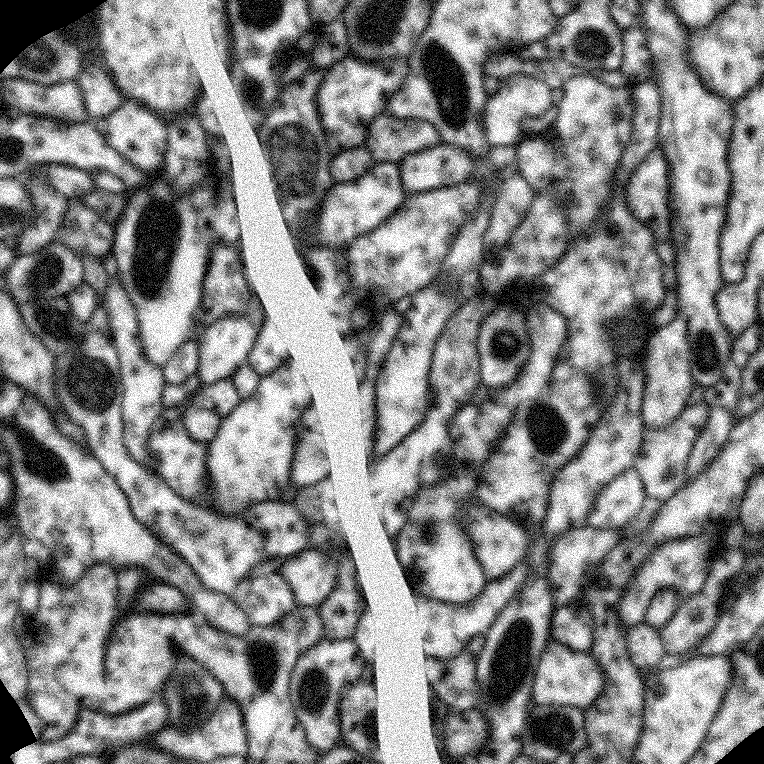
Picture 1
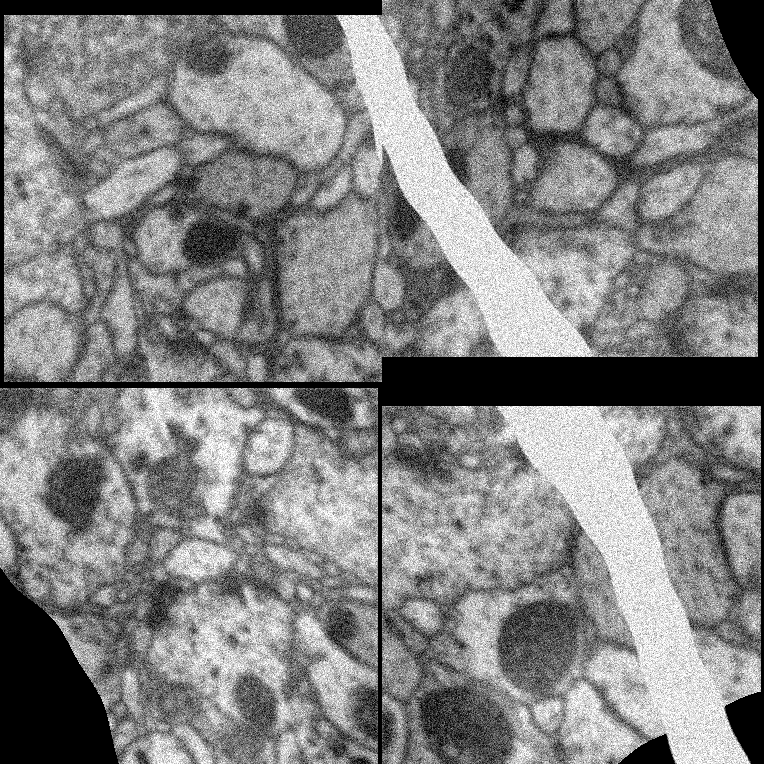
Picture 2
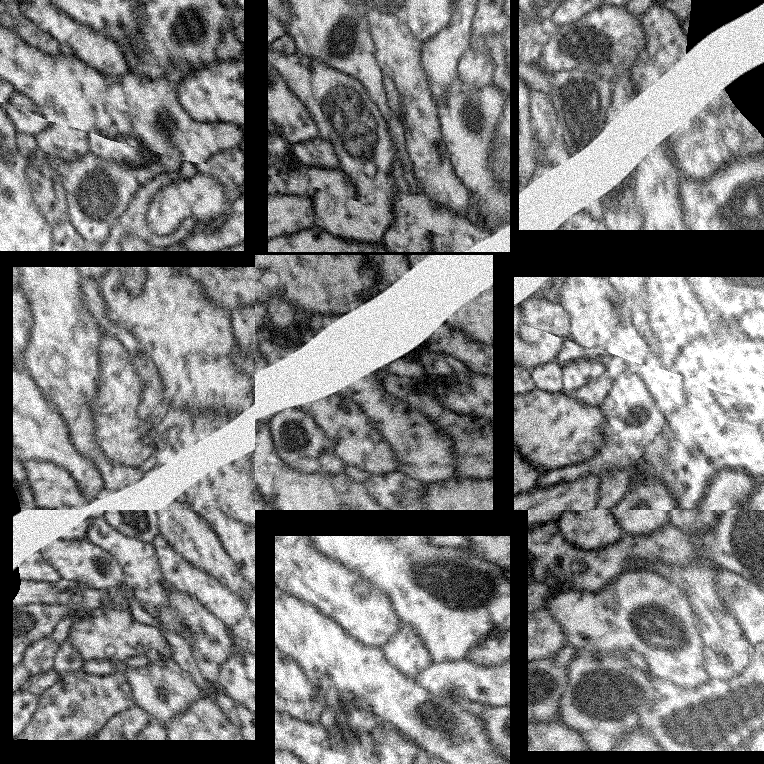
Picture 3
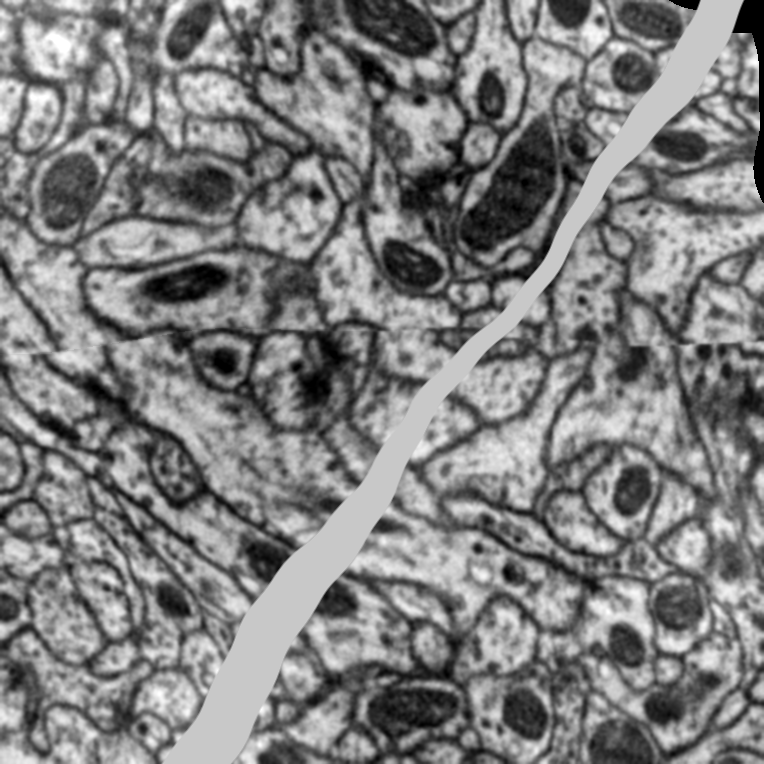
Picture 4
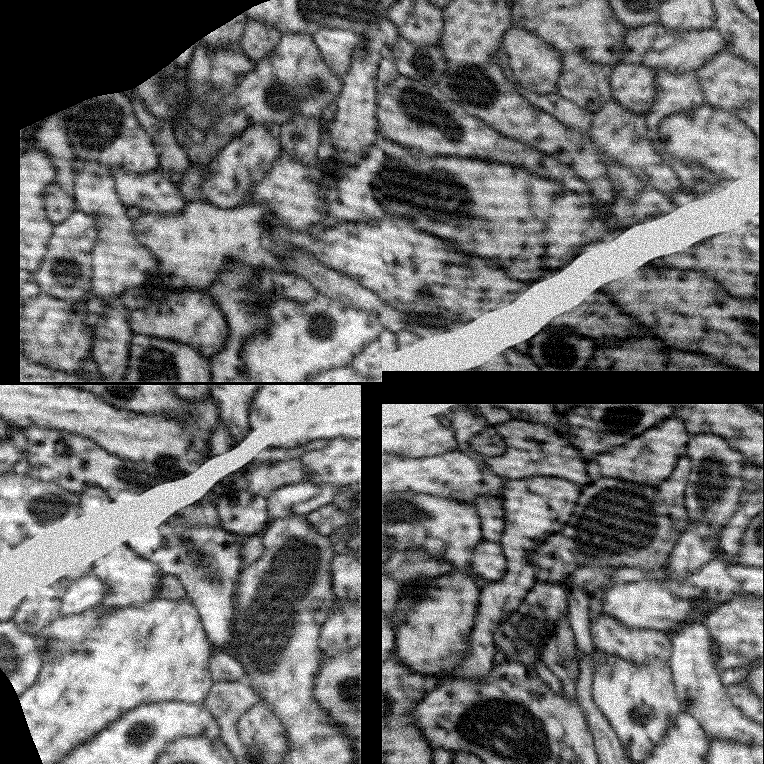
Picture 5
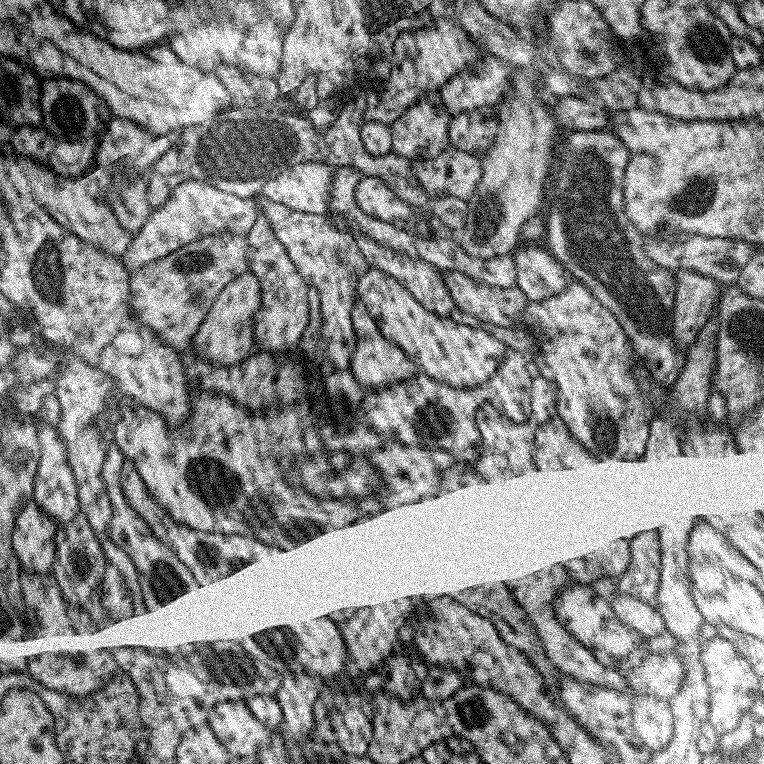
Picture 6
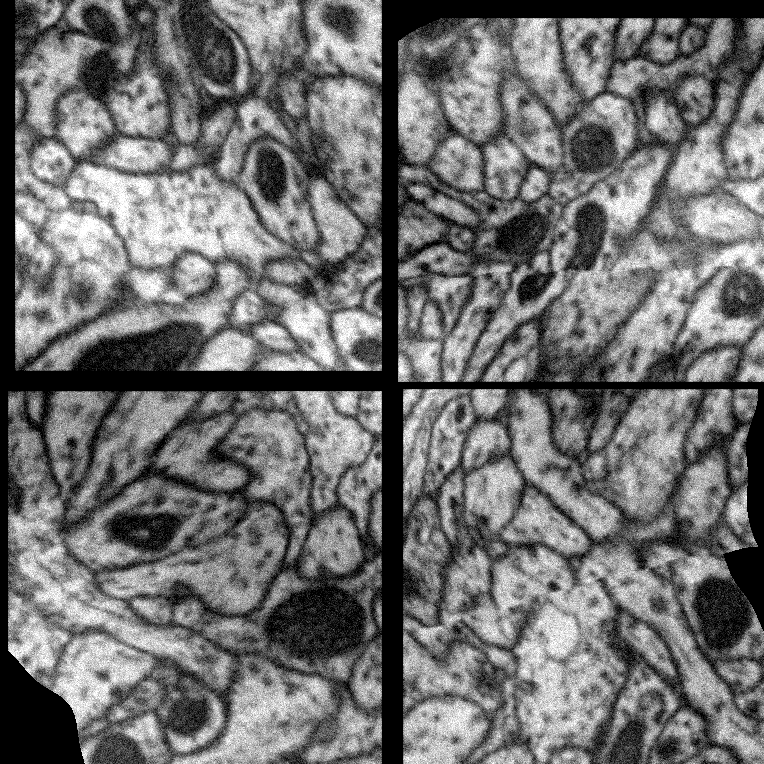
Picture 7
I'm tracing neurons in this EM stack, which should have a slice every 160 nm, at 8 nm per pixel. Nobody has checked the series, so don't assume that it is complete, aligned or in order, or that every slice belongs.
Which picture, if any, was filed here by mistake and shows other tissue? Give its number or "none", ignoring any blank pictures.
2

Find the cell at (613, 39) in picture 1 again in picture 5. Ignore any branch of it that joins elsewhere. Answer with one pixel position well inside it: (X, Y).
(714, 486)

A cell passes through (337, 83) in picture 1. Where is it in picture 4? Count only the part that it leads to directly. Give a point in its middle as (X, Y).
(205, 93)

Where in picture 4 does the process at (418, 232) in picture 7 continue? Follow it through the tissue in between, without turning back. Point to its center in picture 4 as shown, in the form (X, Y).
(105, 701)

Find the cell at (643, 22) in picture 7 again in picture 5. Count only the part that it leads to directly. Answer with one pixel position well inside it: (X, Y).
(258, 39)

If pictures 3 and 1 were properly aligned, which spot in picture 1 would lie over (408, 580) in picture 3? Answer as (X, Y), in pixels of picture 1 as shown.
(465, 494)

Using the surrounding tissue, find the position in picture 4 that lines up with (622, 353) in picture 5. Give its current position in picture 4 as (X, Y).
(108, 333)

